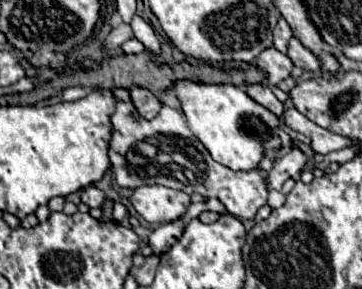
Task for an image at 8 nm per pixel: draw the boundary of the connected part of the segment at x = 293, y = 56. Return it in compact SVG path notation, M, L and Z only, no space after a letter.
M294 36L288 42L288 52L286 54L294 62L294 66L300 66L304 70L318 70L320 68L320 58L316 58L316 54L312 54L306 46L302 46L302 42Z

